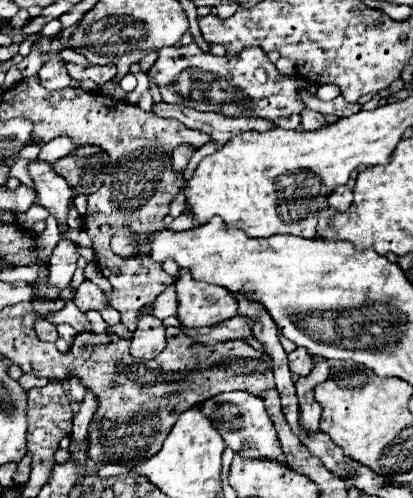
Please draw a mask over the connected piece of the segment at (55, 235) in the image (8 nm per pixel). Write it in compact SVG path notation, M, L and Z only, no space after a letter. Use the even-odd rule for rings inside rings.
M50 215L46 220L46 230L36 238L36 248L38 248L38 260L48 264L50 260L50 254L54 250L54 246L60 242L60 232L58 232L58 224L56 224L56 218Z

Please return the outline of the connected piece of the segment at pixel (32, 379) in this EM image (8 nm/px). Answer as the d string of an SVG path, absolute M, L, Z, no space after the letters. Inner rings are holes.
M23 374L18 382L25 390L29 390L33 387L43 387L49 382L49 380L44 377L36 377L31 374Z

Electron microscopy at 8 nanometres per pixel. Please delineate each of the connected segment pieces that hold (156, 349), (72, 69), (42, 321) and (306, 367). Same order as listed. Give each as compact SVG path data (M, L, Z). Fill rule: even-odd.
M142 316L130 344L130 354L140 360L152 360L166 348L166 326L156 316Z
M66 64L66 70L70 74L70 78L74 80L92 80L98 86L110 82L118 70L114 64L106 64L106 66L80 66L80 64Z
M38 318L36 324L34 324L34 330L36 330L38 338L44 340L44 342L56 342L56 340L58 340L56 326L54 326L52 322L48 322L46 318Z
M296 348L294 352L288 354L288 364L290 364L292 374L306 376L312 370L312 356L308 354L306 348Z

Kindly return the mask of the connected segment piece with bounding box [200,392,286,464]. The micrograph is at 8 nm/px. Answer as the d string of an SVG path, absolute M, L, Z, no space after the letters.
M226 392L226 394L218 394L210 400L206 400L200 408L212 420L214 428L218 428L226 446L232 448L242 458L246 458L246 460L262 458L262 460L276 460L280 464L286 464L286 458L282 456L282 448L278 444L274 424L264 410L262 398L252 396L248 392Z

